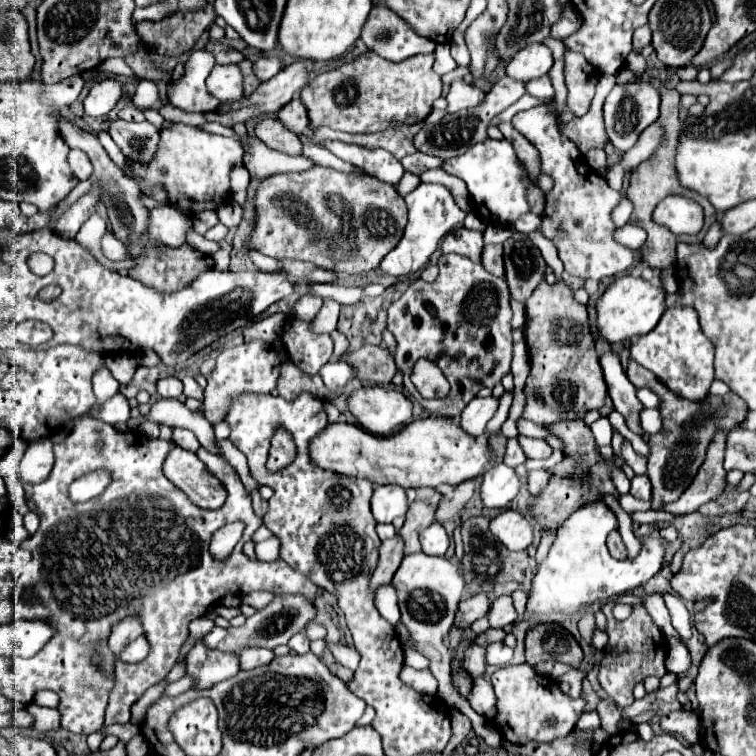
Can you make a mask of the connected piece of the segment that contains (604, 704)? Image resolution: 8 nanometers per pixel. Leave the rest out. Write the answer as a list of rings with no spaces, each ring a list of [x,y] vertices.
[[[600,699],[598,703],[598,715],[602,719],[602,727],[612,735],[618,731],[618,721],[622,719],[622,715],[618,713],[618,709],[608,701],[608,699]]]

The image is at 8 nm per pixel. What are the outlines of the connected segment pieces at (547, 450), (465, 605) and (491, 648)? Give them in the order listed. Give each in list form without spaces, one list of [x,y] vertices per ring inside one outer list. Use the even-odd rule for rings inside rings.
[[[518,435],[518,443],[528,459],[548,459],[552,453],[552,447],[544,439],[532,439],[532,437]]]
[[[478,593],[474,597],[468,597],[464,601],[460,601],[458,605],[458,613],[454,619],[454,627],[458,629],[468,629],[476,619],[484,617],[490,609],[490,599],[486,593]]]
[[[492,643],[486,647],[486,663],[496,667],[506,667],[512,663],[512,649],[504,643]]]

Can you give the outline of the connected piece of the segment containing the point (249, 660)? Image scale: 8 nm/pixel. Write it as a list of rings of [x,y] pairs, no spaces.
[[[248,647],[246,651],[242,651],[240,655],[240,667],[242,669],[256,669],[262,667],[266,663],[270,663],[274,659],[274,653],[270,649],[256,649],[256,647]]]

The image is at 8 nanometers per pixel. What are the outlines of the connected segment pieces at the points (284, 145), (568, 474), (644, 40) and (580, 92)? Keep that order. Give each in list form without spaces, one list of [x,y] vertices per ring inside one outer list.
[[[262,119],[256,125],[256,135],[262,139],[270,149],[286,153],[286,155],[302,155],[302,141],[298,135],[288,133],[286,127],[280,125],[280,119]]]
[[[582,419],[552,423],[552,425],[548,425],[548,431],[550,431],[550,435],[554,435],[562,441],[564,459],[558,465],[554,465],[552,469],[548,469],[550,481],[538,495],[530,497],[528,511],[536,517],[536,521],[540,523],[540,527],[544,531],[556,531],[580,507],[594,503],[594,501],[604,501],[606,495],[614,495],[616,499],[620,499],[610,473],[612,473],[612,467],[622,469],[622,459],[616,455],[610,461],[604,459],[594,441],[590,427]]]
[[[648,25],[634,31],[634,51],[640,53],[646,45],[650,45],[650,27]]]
[[[566,51],[564,77],[568,87],[568,107],[576,115],[586,115],[594,99],[594,89],[600,73],[594,67],[590,67],[590,63],[586,63],[586,71],[584,71],[584,55]]]

